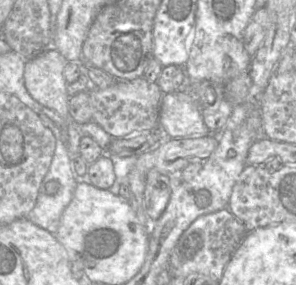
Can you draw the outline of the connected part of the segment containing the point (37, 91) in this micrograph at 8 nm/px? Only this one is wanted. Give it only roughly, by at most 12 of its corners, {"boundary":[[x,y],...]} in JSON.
{"boundary":[[49,48],[27,60],[30,95],[63,118],[67,62]]}

